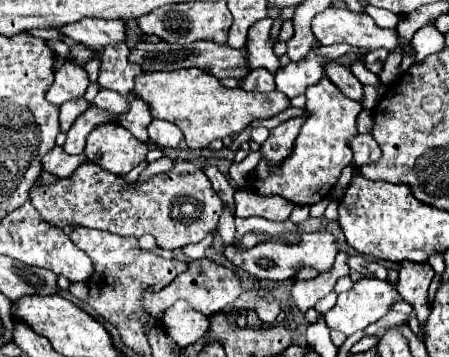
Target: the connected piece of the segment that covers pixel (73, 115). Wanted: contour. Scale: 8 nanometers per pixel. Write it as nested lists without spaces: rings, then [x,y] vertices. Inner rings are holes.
[[[77,99],[77,101],[69,101],[69,103],[65,103],[59,111],[59,123],[61,123],[61,131],[63,133],[67,133],[69,131],[69,127],[71,127],[71,123],[85,111],[89,107],[89,103],[85,103],[85,99]]]

